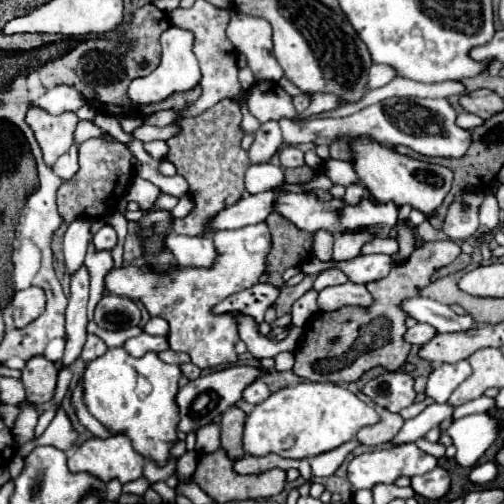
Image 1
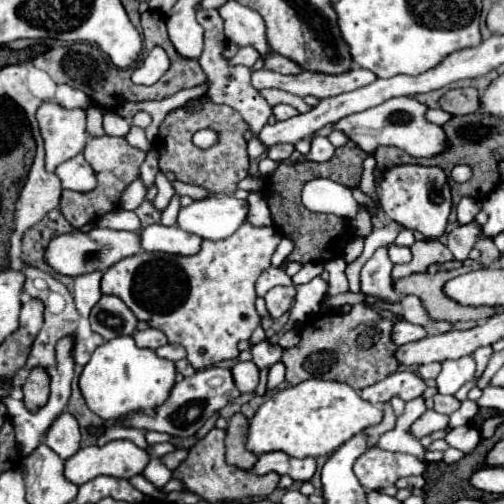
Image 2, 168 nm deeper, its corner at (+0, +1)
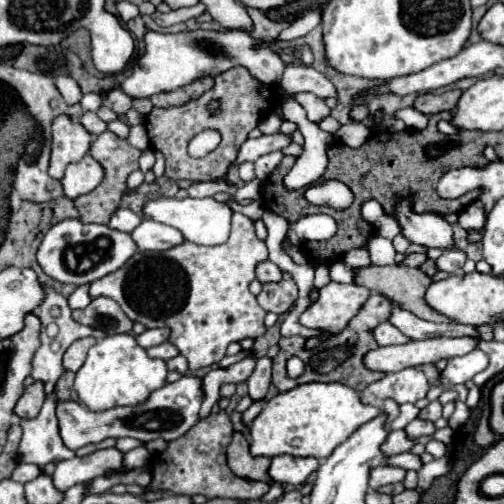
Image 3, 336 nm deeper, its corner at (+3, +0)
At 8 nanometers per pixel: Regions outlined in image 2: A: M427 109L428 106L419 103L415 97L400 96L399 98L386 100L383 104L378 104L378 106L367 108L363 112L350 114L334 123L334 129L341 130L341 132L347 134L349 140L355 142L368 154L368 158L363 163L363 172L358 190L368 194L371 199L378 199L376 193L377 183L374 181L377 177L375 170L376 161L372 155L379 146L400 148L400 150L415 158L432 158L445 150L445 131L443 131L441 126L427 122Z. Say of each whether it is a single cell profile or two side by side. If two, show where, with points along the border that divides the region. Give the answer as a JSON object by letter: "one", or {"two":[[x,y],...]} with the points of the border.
{"A":"one"}

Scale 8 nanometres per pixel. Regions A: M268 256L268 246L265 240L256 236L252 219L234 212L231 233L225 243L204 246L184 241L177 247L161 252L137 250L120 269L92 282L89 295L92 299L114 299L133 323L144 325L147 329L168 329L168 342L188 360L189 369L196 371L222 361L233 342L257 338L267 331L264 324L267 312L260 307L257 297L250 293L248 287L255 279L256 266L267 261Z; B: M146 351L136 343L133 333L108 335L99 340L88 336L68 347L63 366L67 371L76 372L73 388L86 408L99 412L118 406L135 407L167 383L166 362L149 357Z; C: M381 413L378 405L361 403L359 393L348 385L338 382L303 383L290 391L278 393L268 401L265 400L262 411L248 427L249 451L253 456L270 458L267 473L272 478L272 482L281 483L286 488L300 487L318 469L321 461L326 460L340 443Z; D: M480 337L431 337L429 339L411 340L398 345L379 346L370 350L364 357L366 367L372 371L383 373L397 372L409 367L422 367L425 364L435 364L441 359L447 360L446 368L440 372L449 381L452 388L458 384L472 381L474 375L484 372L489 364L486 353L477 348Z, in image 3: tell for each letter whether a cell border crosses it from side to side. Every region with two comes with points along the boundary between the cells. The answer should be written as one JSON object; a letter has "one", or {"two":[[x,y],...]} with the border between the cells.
{"A":"one","B":{"two":[[97,340],[87,351],[85,361],[77,369],[77,372]]},"C":{"two":[[270,458],[276,454],[286,453],[294,456],[314,456],[320,461]]},"D":{"two":[[477,348],[470,350],[466,354],[451,356],[447,360]]}}

